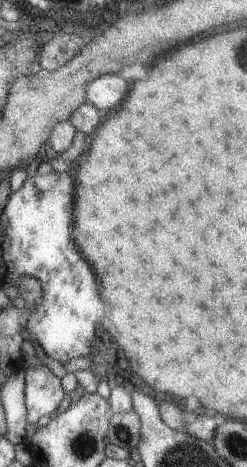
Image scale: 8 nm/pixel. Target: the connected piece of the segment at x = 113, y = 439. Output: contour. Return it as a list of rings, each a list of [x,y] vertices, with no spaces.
[[[131,409],[113,413],[108,421],[108,441],[127,451],[136,449],[139,440],[139,419]]]

